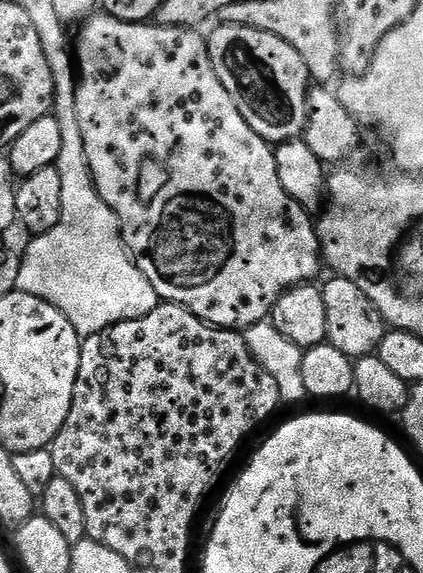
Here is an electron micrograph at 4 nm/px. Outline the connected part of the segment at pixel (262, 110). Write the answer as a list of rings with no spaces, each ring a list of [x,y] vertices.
[[[217,24],[217,29],[207,34],[210,59],[214,63],[214,71],[218,71],[218,79],[222,79],[222,87],[230,91],[230,99],[238,103],[238,111],[242,111],[242,119],[262,135],[269,143],[283,143],[303,138],[304,128],[308,122],[308,95],[313,84],[312,72],[306,67],[306,59],[286,43],[286,39],[278,39],[278,35],[270,35],[270,31],[262,31],[254,27],[241,25]]]

